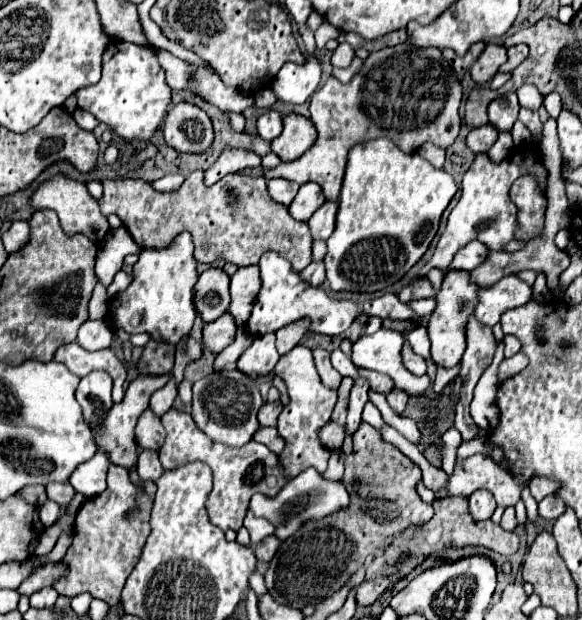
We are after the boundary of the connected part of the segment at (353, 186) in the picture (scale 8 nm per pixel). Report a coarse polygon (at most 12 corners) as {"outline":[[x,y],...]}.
{"outline":[[390,138],[350,148],[324,258],[378,292],[428,250],[454,178]]}

